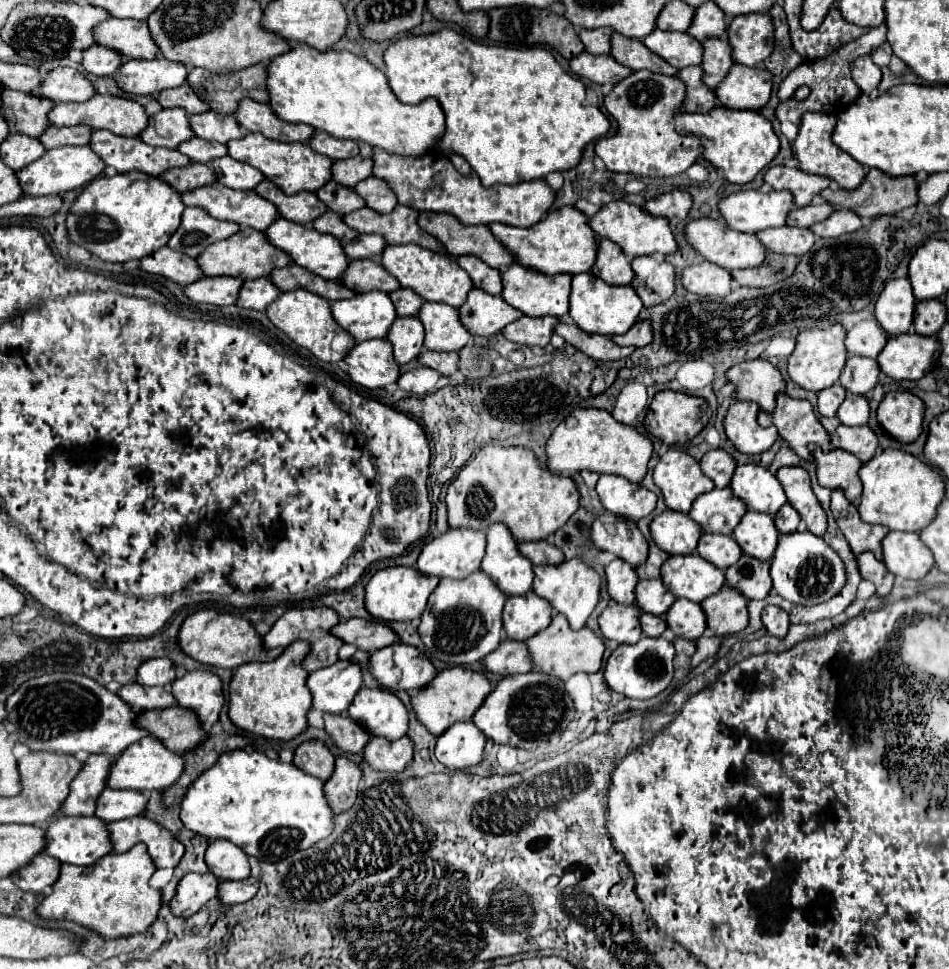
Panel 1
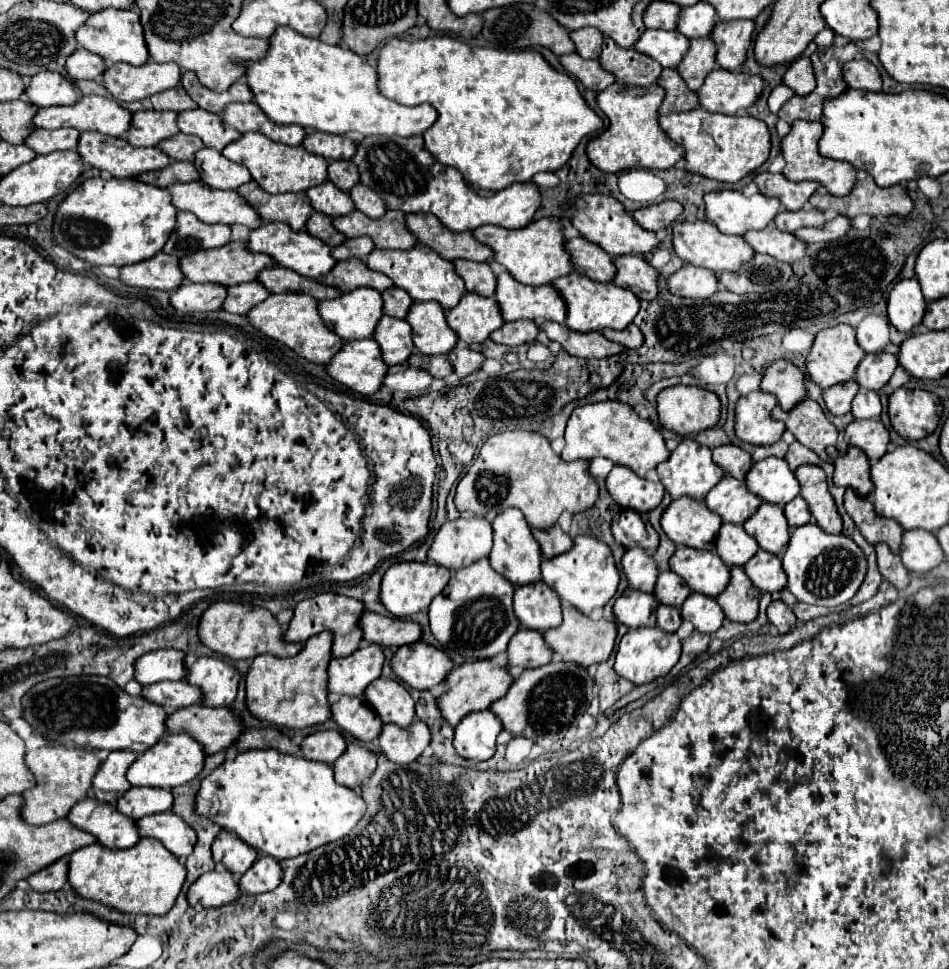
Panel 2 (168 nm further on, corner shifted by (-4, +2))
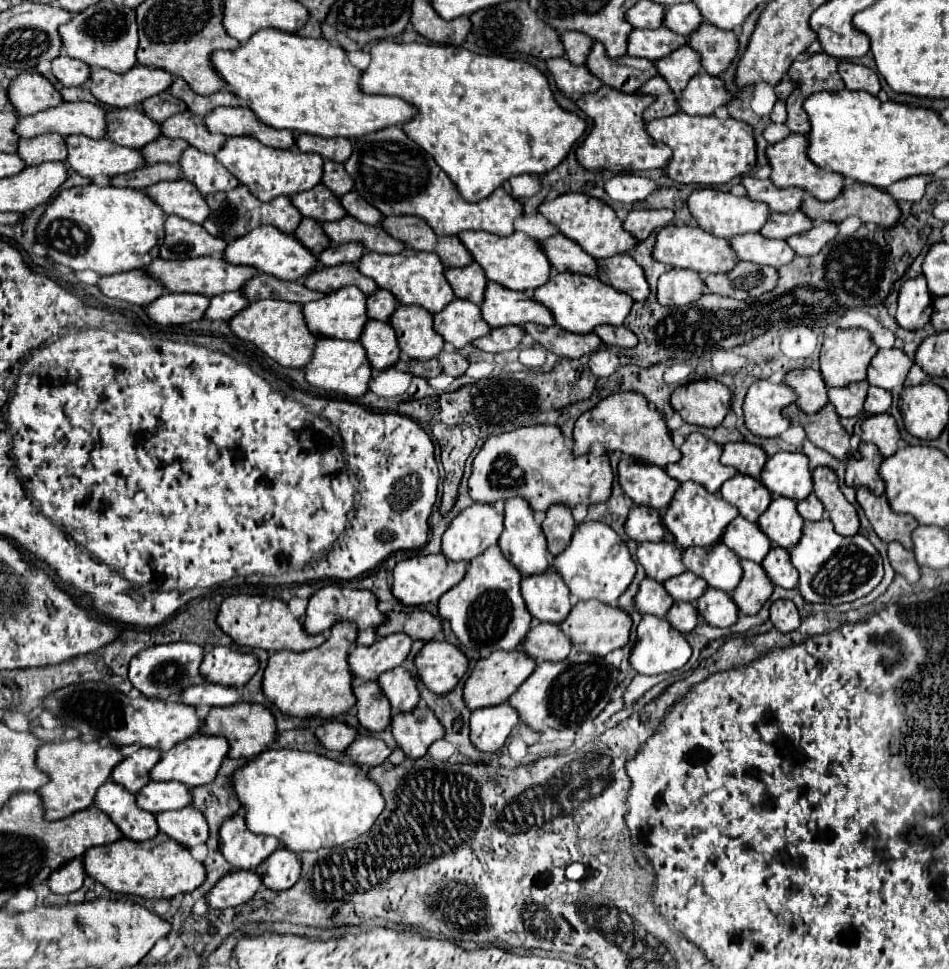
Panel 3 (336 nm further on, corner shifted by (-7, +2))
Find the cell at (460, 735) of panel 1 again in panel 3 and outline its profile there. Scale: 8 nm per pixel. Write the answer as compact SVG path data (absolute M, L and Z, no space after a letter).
M508 702L478 708L472 712L470 718L470 740L482 752L500 752L518 722L520 716Z

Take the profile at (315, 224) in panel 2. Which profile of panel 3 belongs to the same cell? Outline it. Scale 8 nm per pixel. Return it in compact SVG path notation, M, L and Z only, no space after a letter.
M302 218L300 226L294 230L294 236L298 238L298 242L302 242L302 246L312 250L314 256L318 256L322 250L330 246L328 236L322 232L320 224L312 218Z

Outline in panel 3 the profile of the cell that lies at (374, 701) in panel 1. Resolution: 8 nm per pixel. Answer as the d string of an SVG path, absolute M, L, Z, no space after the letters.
M404 666L382 674L382 678L378 678L378 684L390 698L392 712L410 712L416 708L420 700L416 678Z

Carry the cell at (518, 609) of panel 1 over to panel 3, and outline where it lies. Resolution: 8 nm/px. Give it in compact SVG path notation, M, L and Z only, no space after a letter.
M552 566L540 574L522 578L522 598L530 614L540 622L560 624L572 608L570 590Z

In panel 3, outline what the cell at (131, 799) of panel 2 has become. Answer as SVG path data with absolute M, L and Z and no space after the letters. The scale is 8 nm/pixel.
M150 782L138 792L138 806L150 810L152 814L178 810L192 804L192 794L188 786L180 782Z

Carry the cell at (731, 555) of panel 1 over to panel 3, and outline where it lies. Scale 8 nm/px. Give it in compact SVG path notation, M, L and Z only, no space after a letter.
M738 516L730 522L722 542L726 546L730 546L740 558L748 558L752 562L762 562L764 556L768 554L768 550L772 548L770 538L760 530L760 526L756 522L748 522L742 516Z

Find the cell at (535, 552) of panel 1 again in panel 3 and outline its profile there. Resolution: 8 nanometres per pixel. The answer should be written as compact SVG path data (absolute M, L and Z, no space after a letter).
M554 504L546 510L546 518L542 522L542 530L548 540L548 550L552 556L558 556L564 552L564 548L570 544L570 538L574 534L576 522L572 518L572 508Z

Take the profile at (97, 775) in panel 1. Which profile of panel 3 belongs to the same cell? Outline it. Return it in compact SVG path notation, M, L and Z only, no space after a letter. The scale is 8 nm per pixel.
M140 748L132 756L124 758L112 772L112 782L124 786L132 794L138 794L142 786L150 782L150 770L156 766L160 760L162 752L160 750L150 750L150 748Z

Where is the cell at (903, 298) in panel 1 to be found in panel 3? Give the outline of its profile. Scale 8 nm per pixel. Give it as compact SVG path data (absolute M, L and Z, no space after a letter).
M918 276L906 280L898 294L898 310L896 322L904 330L918 330L924 328L932 316L932 294L926 286L926 278Z

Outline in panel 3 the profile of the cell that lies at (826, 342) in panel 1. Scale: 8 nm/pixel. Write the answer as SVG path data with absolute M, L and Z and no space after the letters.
M844 328L838 330L832 338L826 338L820 352L820 372L826 386L846 386L864 380L868 364L876 352L878 348L874 346L870 334L866 334L866 330L862 328Z

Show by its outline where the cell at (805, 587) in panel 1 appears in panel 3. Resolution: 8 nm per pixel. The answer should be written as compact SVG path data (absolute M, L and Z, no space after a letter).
M826 518L820 522L806 520L800 542L790 550L792 564L800 572L798 590L806 602L844 604L868 596L882 580L884 566L880 552L862 534L844 538L834 532L834 524Z

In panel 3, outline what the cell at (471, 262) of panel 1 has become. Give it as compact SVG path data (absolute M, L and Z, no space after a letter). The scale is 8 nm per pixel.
M472 262L464 268L448 268L444 270L446 280L450 282L454 296L462 298L462 300L470 300L474 304L482 304L484 298L484 288L488 284L488 280L484 278L484 270Z

